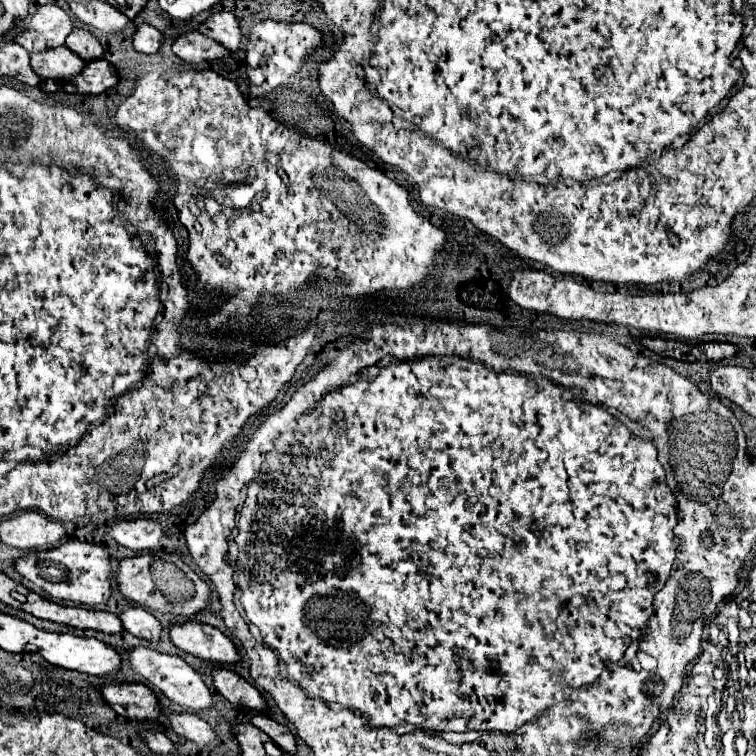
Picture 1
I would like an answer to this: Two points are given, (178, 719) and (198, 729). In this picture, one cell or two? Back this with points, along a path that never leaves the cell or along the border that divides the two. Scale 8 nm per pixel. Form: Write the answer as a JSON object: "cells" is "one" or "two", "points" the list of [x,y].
{"cells":"one","points":[[188,724]]}

